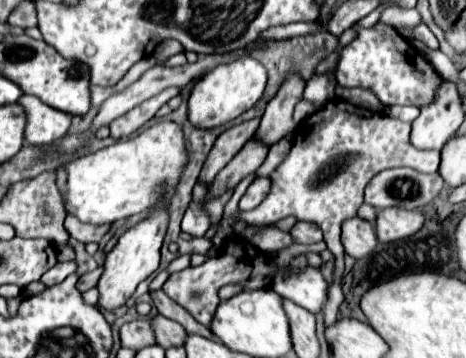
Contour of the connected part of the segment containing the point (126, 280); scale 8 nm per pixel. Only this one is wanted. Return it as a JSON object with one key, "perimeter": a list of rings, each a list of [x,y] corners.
{"perimeter":[[[158,208],[150,218],[138,222],[134,228],[126,230],[118,244],[114,246],[114,250],[106,256],[106,262],[104,262],[104,272],[100,276],[100,282],[98,282],[98,292],[100,292],[100,298],[98,298],[98,306],[102,310],[116,310],[120,306],[126,304],[126,300],[134,294],[136,286],[146,280],[160,264],[160,246],[162,246],[162,240],[164,240],[164,234],[166,234],[166,224],[168,224],[168,212]]]}

